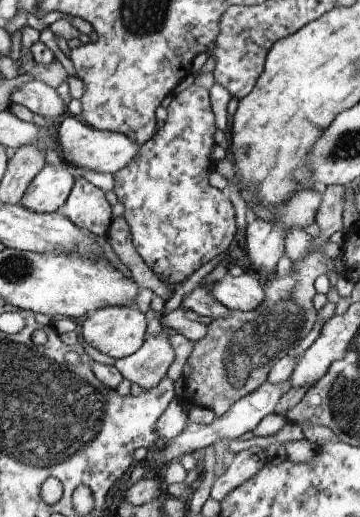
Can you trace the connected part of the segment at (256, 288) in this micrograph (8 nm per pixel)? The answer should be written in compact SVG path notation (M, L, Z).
M250 269L239 276L227 273L218 282L204 287L224 306L241 312L256 309L265 298L262 279Z

